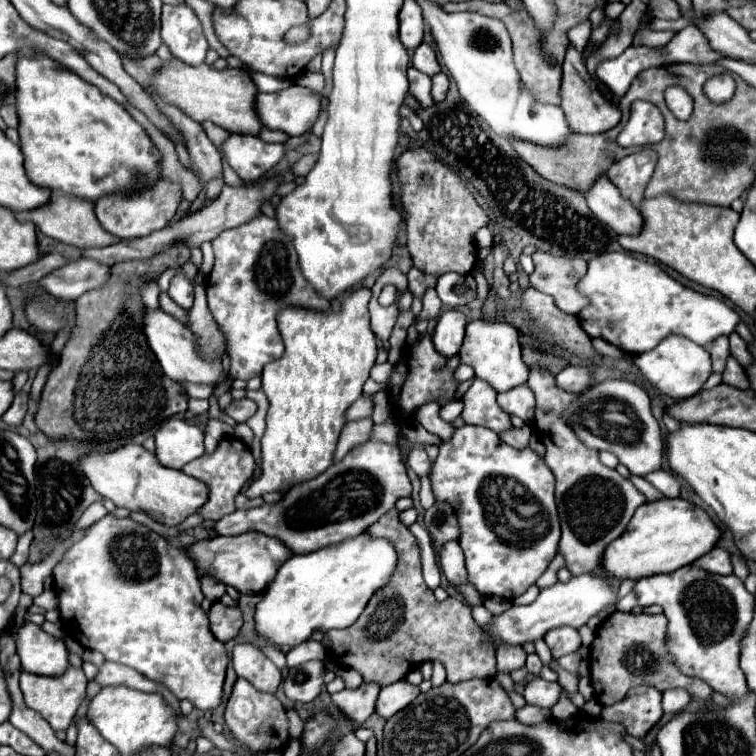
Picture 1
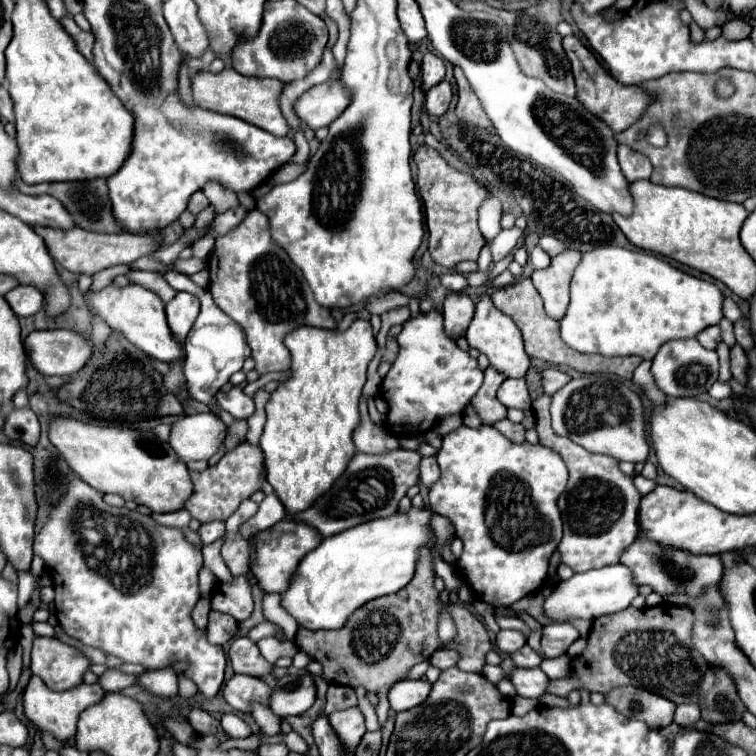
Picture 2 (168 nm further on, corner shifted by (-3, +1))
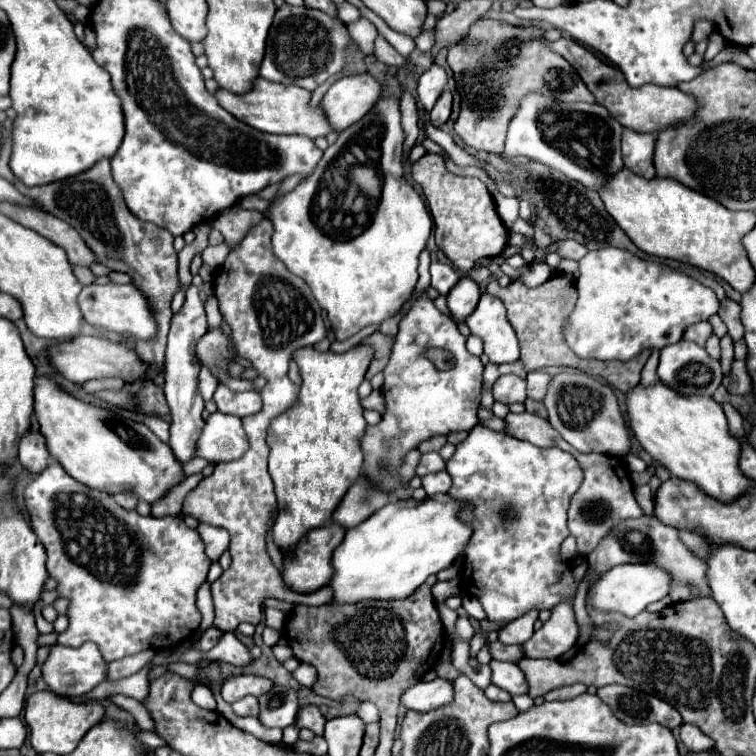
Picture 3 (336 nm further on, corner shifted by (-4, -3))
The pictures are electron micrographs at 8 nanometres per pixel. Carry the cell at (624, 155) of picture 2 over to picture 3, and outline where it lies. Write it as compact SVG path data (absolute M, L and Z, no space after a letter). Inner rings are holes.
M631 129L623 131L623 161L629 171L635 175L641 175L645 179L655 177L653 167L653 145L655 135L653 133L637 133Z

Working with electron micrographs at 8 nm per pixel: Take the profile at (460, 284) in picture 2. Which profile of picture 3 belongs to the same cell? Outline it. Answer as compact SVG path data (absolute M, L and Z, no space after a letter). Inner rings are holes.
M431 263L431 287L439 291L439 295L447 295L459 281L459 271L453 271L451 265L445 263Z

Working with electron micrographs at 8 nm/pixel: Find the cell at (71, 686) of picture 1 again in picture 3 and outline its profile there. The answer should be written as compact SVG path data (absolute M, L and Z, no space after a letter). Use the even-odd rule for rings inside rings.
M37 691L27 697L25 703L25 724L28 729L28 740L37 753L57 753L67 755L71 753L81 735L85 735L93 725L97 725L105 717L105 707L97 701L93 703L73 703L65 697L59 697L51 691Z

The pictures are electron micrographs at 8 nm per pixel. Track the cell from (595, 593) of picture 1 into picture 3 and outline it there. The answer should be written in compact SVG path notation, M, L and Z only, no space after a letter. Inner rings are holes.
M635 563L635 565L617 565L603 573L587 591L587 605L591 605L595 611L615 611L623 613L625 617L633 617L641 613L649 603L663 599L669 593L671 577L659 569L653 567L653 563Z

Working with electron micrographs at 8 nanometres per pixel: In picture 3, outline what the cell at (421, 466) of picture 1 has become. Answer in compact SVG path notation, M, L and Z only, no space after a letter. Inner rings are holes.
M437 471L437 473L429 473L425 477L421 477L423 489L427 491L427 495L437 495L437 493L447 493L451 487L451 477L445 471Z

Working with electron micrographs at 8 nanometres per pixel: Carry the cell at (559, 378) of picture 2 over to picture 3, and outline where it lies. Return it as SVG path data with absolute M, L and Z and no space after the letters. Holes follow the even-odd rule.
M541 371L527 373L527 397L541 401L545 397L547 387L549 387L549 379L551 379L551 375L541 373Z

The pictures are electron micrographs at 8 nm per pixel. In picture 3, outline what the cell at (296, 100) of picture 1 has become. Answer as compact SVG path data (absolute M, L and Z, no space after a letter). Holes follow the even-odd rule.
M369 73L341 77L327 89L319 107L331 129L343 131L345 127L359 121L375 105L379 95L381 83Z

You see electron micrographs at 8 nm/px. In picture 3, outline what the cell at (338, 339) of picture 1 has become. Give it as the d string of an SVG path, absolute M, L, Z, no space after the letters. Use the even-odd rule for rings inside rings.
M357 345L343 355L319 353L313 347L305 347L293 355L293 361L299 365L303 379L299 397L293 407L289 407L285 413L281 413L271 421L269 437L267 437L269 475L273 477L277 505L279 505L279 515L273 527L273 539L281 551L283 549L287 551L287 547L291 549L307 533L307 529L329 523L333 509L339 505L351 483L361 475L363 451L359 441L365 435L367 423L363 419L363 407L359 403L357 389L365 379L369 363L373 361L373 347Z

